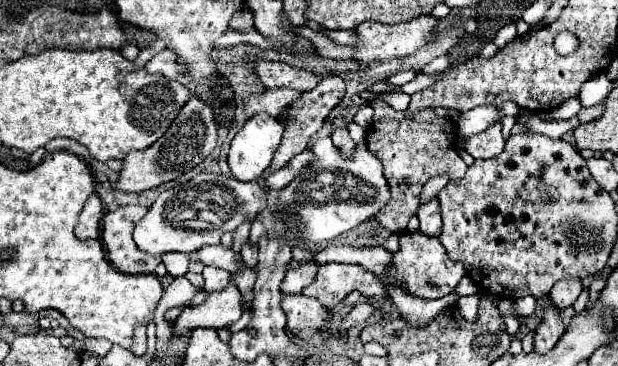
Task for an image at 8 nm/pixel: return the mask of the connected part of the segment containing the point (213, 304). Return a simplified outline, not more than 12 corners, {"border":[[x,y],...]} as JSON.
{"border":[[234,283],[210,293],[202,305],[186,307],[174,335],[196,327],[222,329],[242,315]]}

